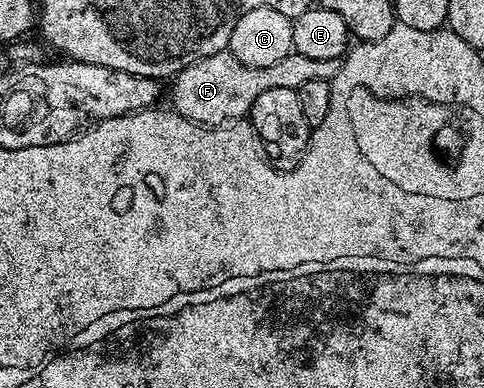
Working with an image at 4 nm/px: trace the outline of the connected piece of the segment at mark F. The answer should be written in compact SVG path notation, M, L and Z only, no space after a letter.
M229 50L218 52L175 73L170 81L170 107L194 124L221 128L225 124L242 121L260 94L268 90L298 90L305 86L305 82L331 81L342 65L340 58L305 58L305 54L297 54L293 50L281 58L281 62L273 62L273 66L245 66L245 62L238 60Z

